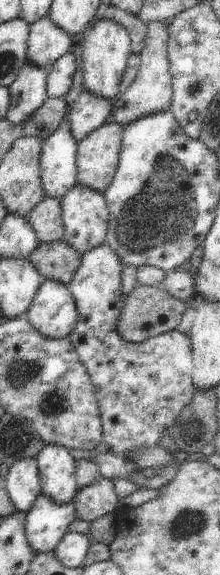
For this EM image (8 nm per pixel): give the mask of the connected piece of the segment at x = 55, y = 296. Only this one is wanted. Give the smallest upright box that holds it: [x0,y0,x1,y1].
[26,280,78,340]

